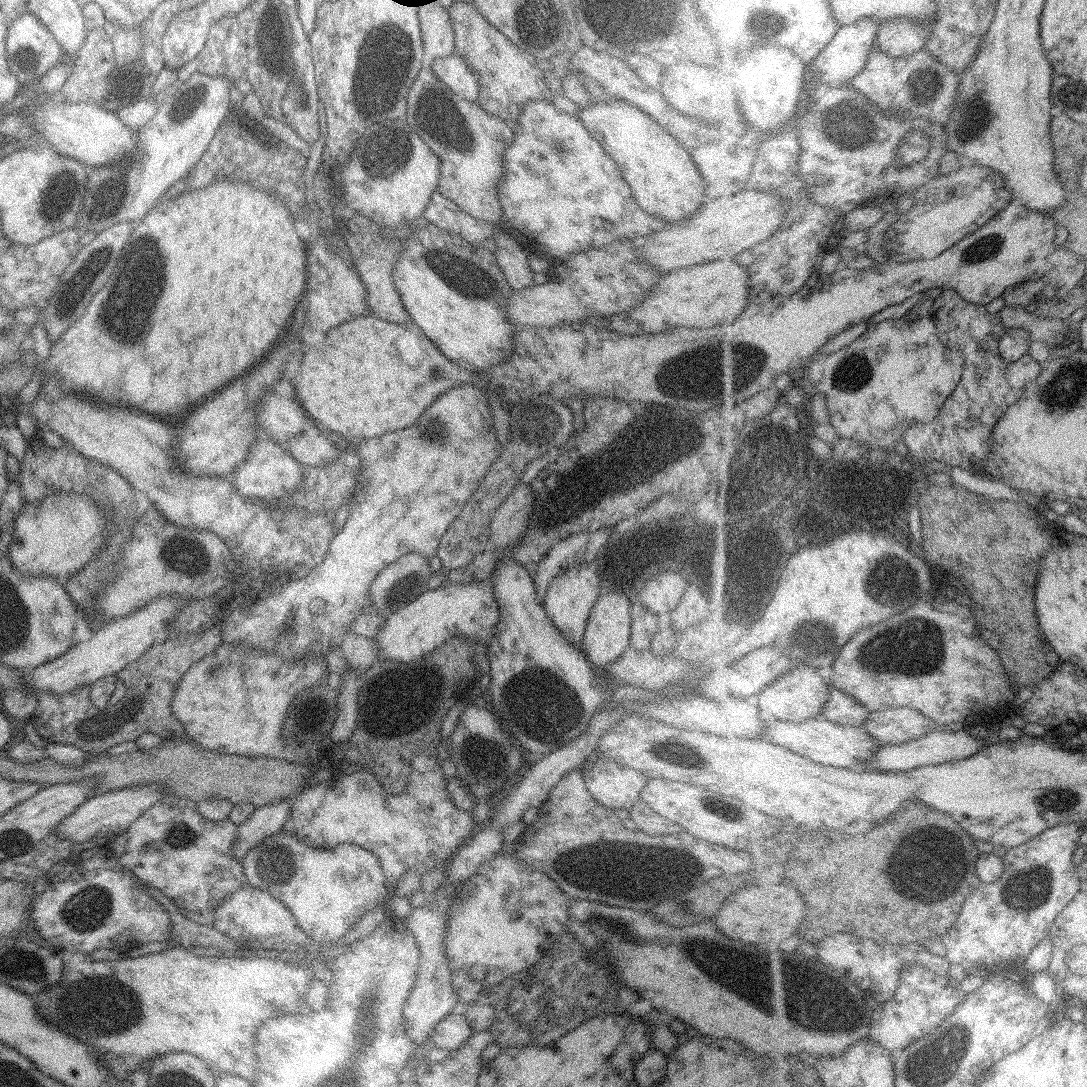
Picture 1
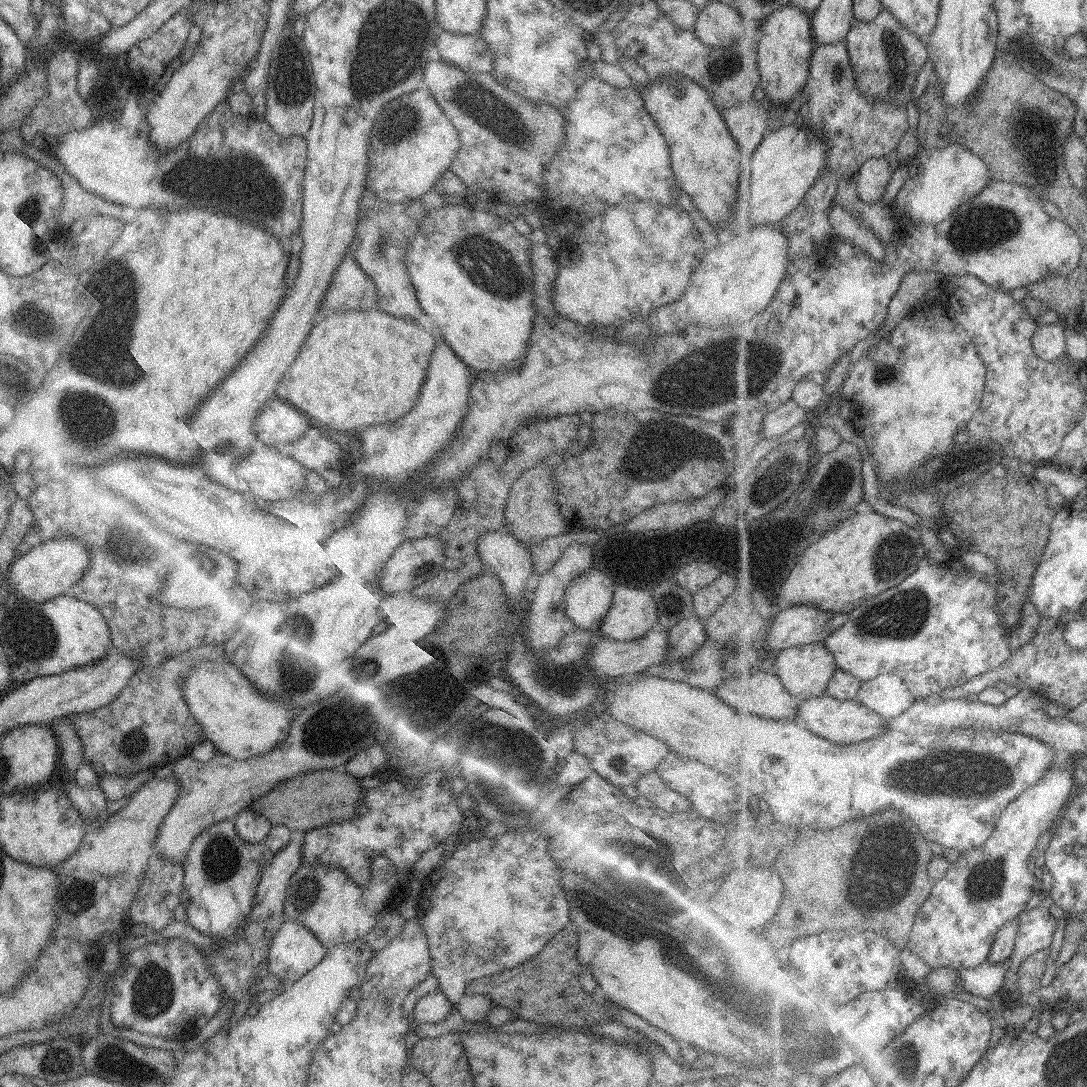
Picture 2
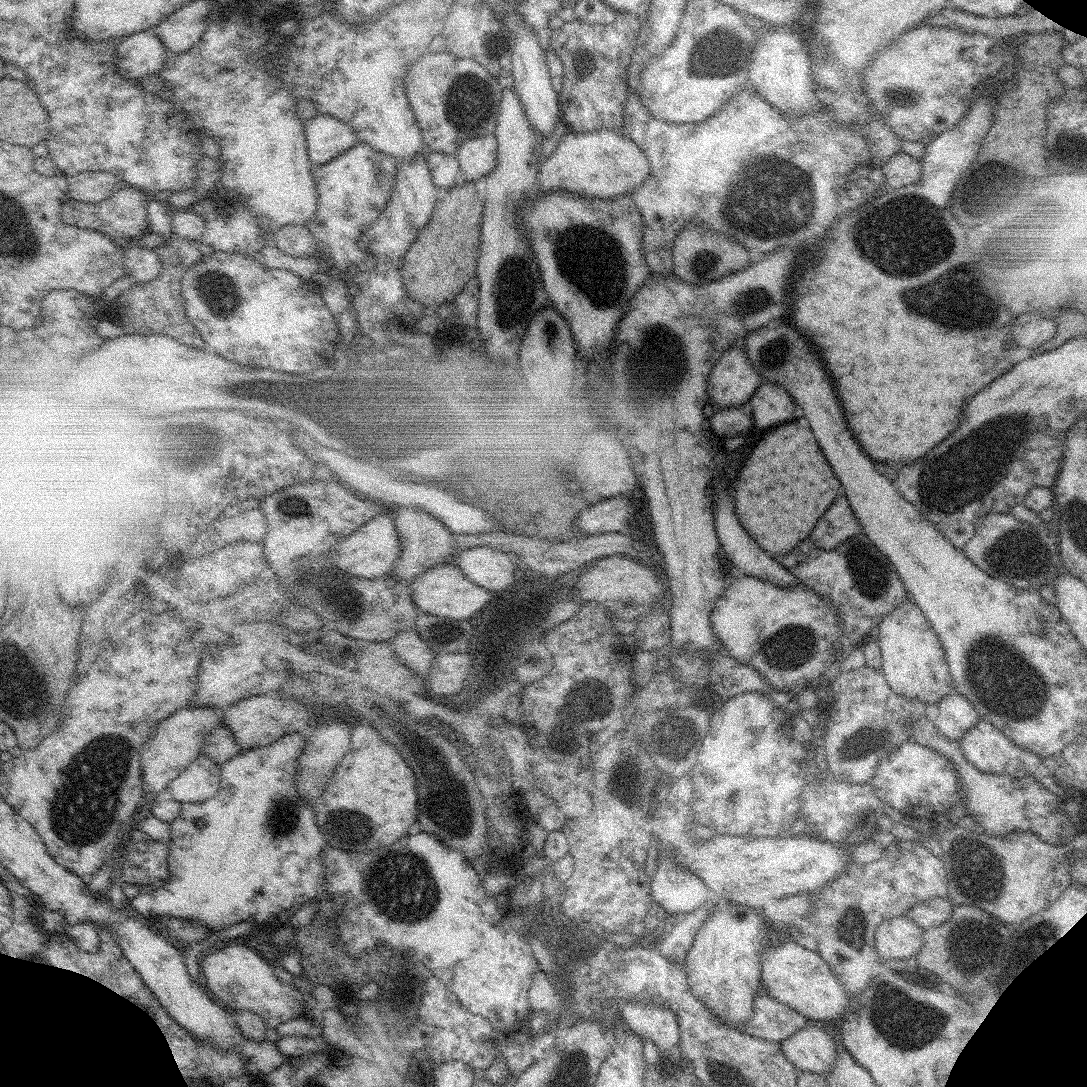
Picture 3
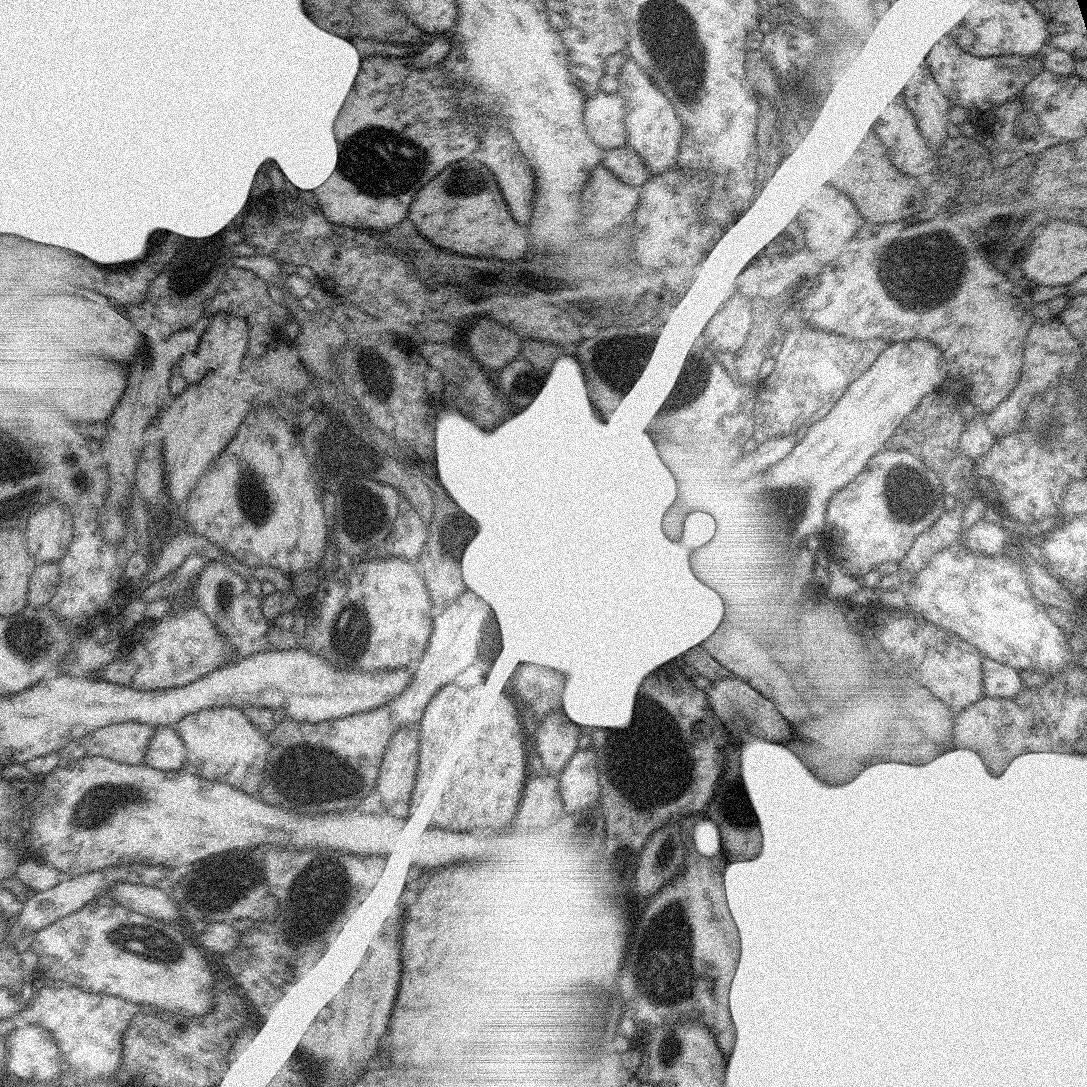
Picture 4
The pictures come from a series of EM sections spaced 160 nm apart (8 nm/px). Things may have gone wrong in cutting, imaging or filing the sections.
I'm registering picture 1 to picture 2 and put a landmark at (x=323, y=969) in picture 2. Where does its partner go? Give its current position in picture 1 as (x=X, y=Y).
(x=293, y=954)

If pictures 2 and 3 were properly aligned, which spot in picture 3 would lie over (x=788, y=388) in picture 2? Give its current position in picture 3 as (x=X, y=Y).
(x=571, y=831)

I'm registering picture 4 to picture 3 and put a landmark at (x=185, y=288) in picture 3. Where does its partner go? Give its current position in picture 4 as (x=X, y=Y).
(x=933, y=467)

